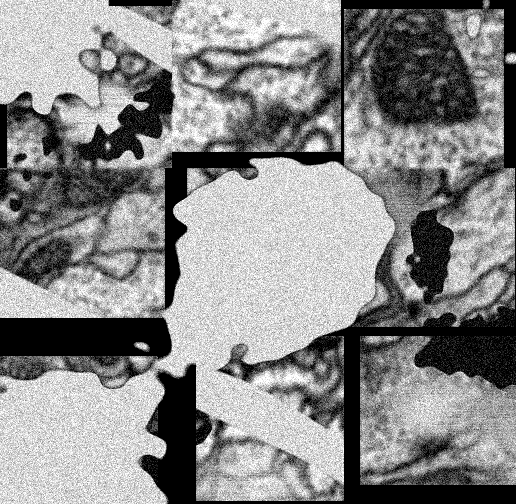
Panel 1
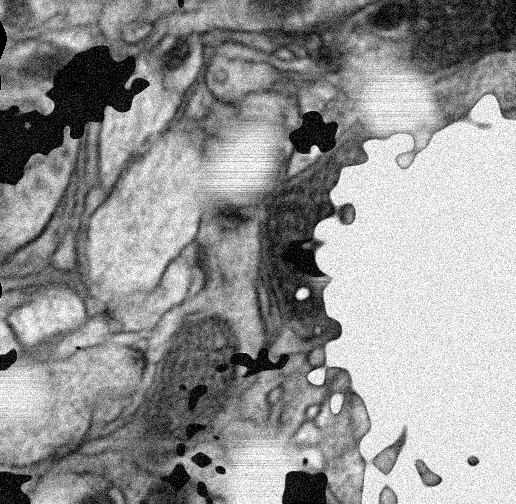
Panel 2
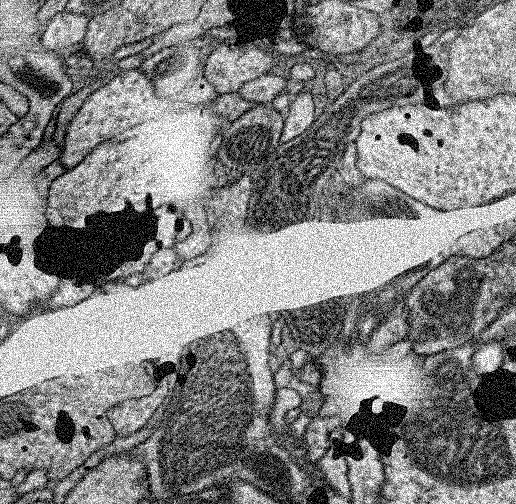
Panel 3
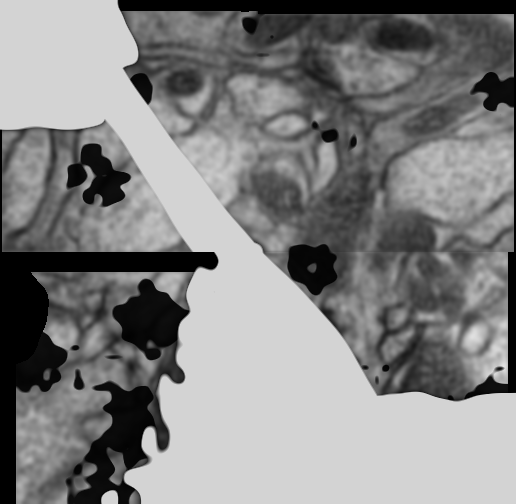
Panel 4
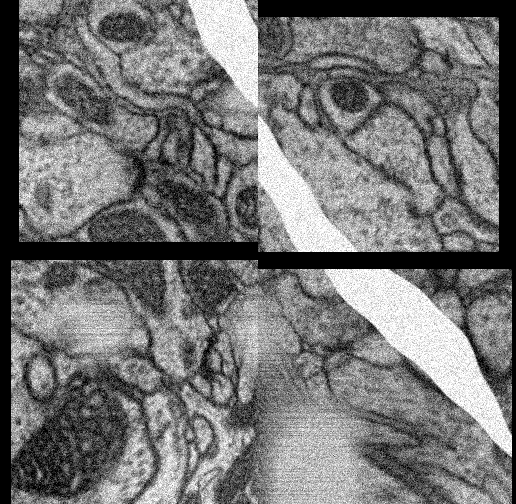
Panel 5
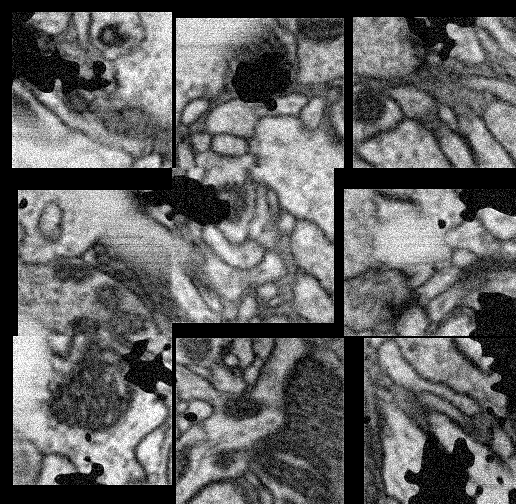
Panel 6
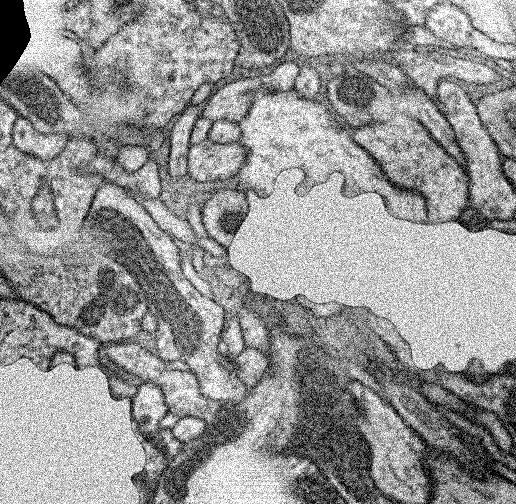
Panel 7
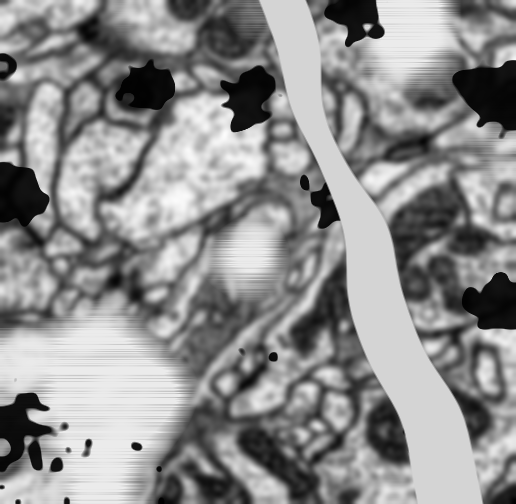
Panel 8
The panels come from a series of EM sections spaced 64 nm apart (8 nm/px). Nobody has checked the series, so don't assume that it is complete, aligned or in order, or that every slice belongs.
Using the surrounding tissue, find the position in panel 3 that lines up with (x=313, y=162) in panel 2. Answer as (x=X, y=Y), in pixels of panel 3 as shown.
(x=302, y=131)

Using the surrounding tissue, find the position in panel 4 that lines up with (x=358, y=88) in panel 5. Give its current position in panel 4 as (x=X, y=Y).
(x=169, y=75)

